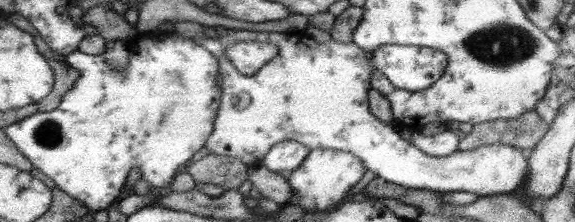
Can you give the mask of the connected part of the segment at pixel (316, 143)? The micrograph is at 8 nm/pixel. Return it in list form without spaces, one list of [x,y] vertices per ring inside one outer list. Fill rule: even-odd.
[[[229,29],[228,35],[225,37],[217,36],[217,37],[209,37],[206,35],[198,35],[196,37],[197,43],[199,45],[205,45],[209,51],[212,51],[218,58],[220,58],[222,63],[221,68],[221,89],[223,91],[222,94],[222,103],[219,108],[219,115],[217,116],[217,123],[215,131],[211,138],[209,138],[209,143],[206,145],[207,149],[209,149],[210,153],[215,155],[223,155],[223,157],[237,157],[237,159],[241,159],[248,166],[258,166],[261,167],[264,165],[265,158],[268,156],[270,148],[273,148],[273,145],[279,144],[281,141],[297,141],[297,143],[301,142],[301,145],[305,145],[305,147],[309,147],[312,149],[335,149],[335,151],[345,151],[347,153],[353,153],[355,157],[359,157],[361,161],[363,161],[363,165],[371,171],[371,173],[375,173],[377,177],[381,177],[381,179],[385,179],[385,181],[389,181],[389,183],[393,183],[395,185],[401,185],[401,187],[407,187],[407,189],[431,189],[431,191],[437,191],[442,193],[452,192],[452,191],[469,191],[469,193],[475,193],[478,196],[487,196],[487,195],[497,195],[503,193],[512,193],[514,189],[520,189],[521,183],[524,182],[524,179],[527,175],[527,155],[528,152],[525,152],[523,149],[517,149],[516,146],[513,145],[481,145],[476,148],[471,148],[467,151],[455,151],[455,153],[451,153],[451,155],[447,155],[445,157],[435,157],[427,155],[427,153],[423,153],[421,149],[417,149],[411,141],[404,140],[397,131],[393,129],[393,126],[387,125],[387,123],[383,123],[379,121],[370,111],[369,111],[369,91],[372,89],[371,82],[371,71],[381,71],[383,75],[388,78],[393,79],[397,84],[402,85],[405,91],[413,92],[413,91],[421,91],[426,89],[426,87],[431,86],[431,84],[437,81],[437,78],[441,77],[443,74],[443,70],[445,70],[445,66],[447,66],[447,55],[445,53],[439,52],[437,49],[427,48],[427,47],[417,47],[413,45],[391,45],[385,44],[379,46],[377,49],[373,50],[373,52],[367,52],[363,50],[363,48],[359,47],[359,45],[355,44],[355,42],[339,42],[337,40],[329,39],[328,41],[318,43],[315,39],[311,39],[309,35],[305,31],[301,31],[301,33],[293,33],[293,35],[288,35],[287,33],[267,33],[265,31],[249,31],[249,29]],[[238,41],[261,41],[261,42],[269,42],[274,43],[279,47],[279,54],[267,65],[264,65],[256,74],[252,76],[243,75],[239,69],[237,69],[237,65],[235,63],[235,59],[233,56],[233,50],[235,49]]]

